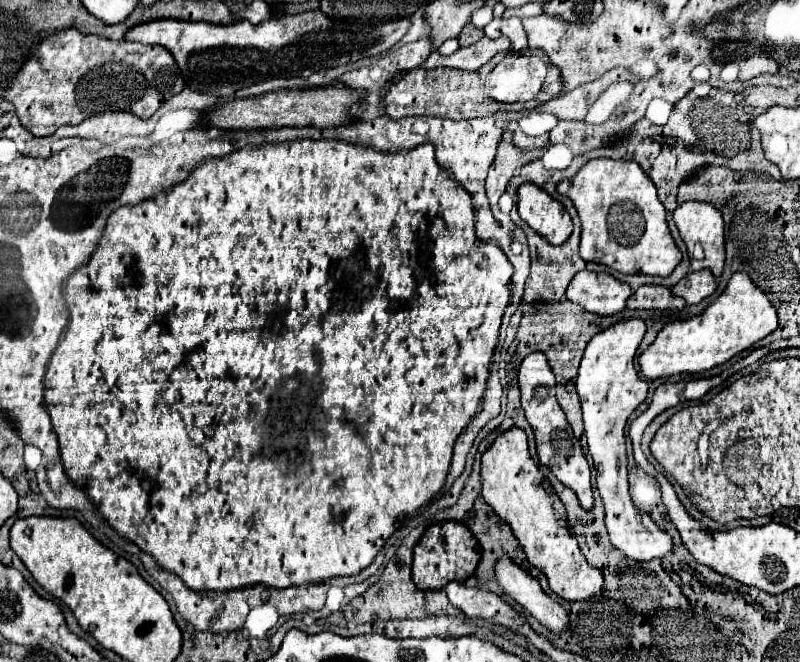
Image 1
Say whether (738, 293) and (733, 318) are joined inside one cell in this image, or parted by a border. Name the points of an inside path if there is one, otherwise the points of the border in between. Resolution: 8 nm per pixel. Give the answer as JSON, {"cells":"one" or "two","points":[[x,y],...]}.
{"cells":"one","points":[[736,306]]}

